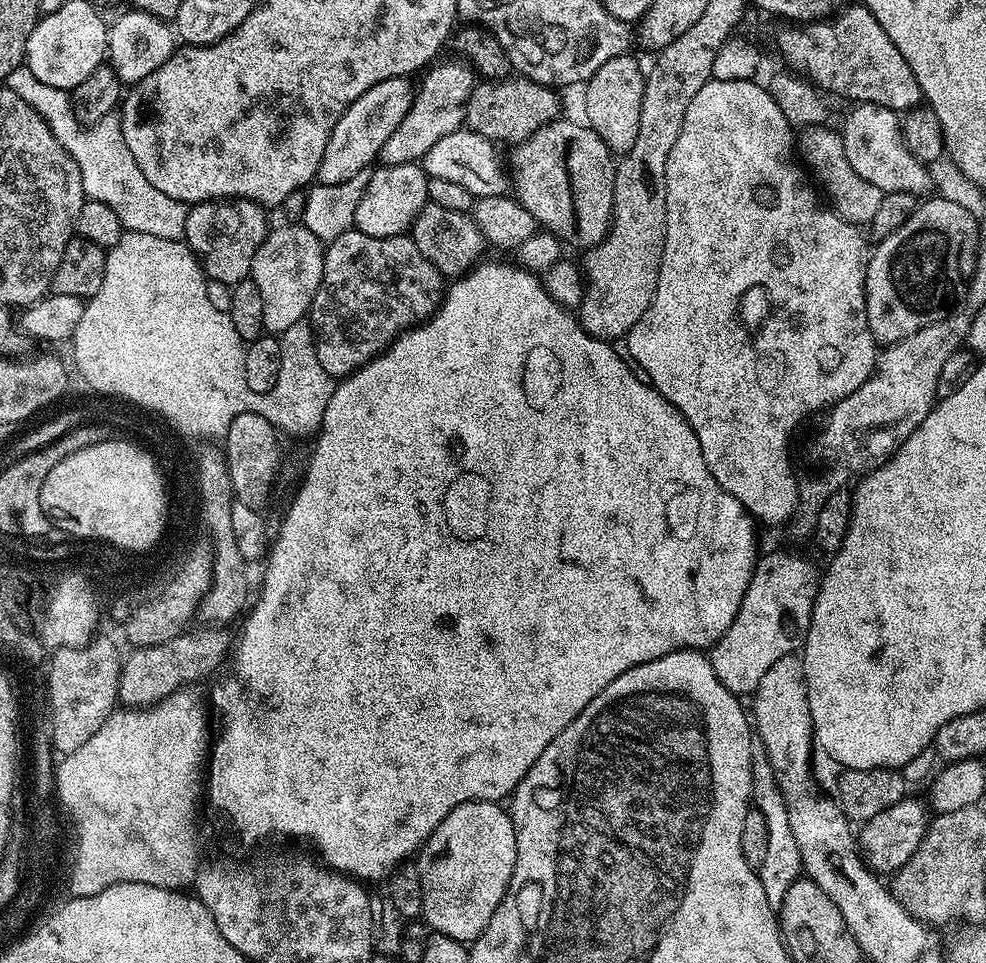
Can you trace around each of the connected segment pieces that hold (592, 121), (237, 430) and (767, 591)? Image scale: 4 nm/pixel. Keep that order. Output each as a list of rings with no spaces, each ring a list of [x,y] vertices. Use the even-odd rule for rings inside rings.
[[[632,54],[615,56],[610,62],[598,66],[598,70],[583,85],[584,116],[588,127],[593,128],[606,142],[613,154],[623,154],[638,139],[638,122],[642,118],[642,94],[644,93],[645,69],[640,69]]]
[[[238,414],[234,422],[230,422],[228,433],[222,437],[222,455],[228,463],[228,473],[232,483],[234,500],[243,505],[263,509],[268,495],[272,492],[272,483],[276,480],[276,471],[280,468],[280,440],[278,428],[265,414]]]
[[[772,552],[769,556],[761,555],[757,559],[750,586],[742,598],[742,606],[738,606],[734,622],[730,622],[726,634],[722,634],[722,638],[710,652],[712,674],[722,686],[726,686],[728,692],[734,693],[738,698],[751,697],[758,682],[762,682],[762,677],[766,675],[766,670],[770,670],[770,666],[774,666],[778,658],[791,656],[797,651],[802,637],[807,633],[821,579],[821,573],[816,573],[815,566],[796,552]]]

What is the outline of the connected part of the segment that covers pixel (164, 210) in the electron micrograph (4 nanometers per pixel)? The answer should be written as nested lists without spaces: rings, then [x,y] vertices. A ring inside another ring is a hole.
[[[29,74],[24,76],[23,81],[19,76],[13,75],[10,80],[15,93],[39,113],[51,127],[59,144],[77,162],[87,199],[110,207],[127,232],[151,234],[171,241],[184,238],[189,205],[170,198],[147,181],[125,142],[119,111],[107,113],[94,125],[82,128],[72,108],[73,99],[67,91],[44,84]]]

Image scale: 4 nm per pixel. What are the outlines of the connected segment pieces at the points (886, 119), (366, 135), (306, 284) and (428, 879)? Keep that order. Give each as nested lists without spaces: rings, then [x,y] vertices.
[[[867,102],[859,103],[844,120],[842,135],[844,137],[844,149],[846,158],[854,170],[858,170],[862,178],[865,178],[871,185],[876,186],[883,192],[910,193],[915,196],[925,195],[924,193],[932,186],[932,174],[923,161],[916,159],[910,152],[908,144],[904,140],[903,123],[899,113],[890,110],[888,107],[878,106]]]
[[[395,76],[378,82],[378,86],[370,86],[366,94],[359,96],[338,118],[326,142],[326,154],[322,154],[318,173],[319,183],[341,184],[365,171],[369,167],[367,164],[379,157],[386,138],[390,138],[390,134],[398,130],[402,118],[406,118],[412,108],[413,95],[413,81],[406,76]]]
[[[303,223],[273,227],[258,246],[252,262],[250,278],[262,293],[264,331],[279,334],[290,330],[294,322],[305,319],[312,307],[312,299],[322,282],[325,241],[319,240]]]
[[[467,800],[465,804],[456,805],[446,818],[440,820],[440,825],[420,849],[418,867],[422,878],[422,920],[433,933],[461,942],[477,940],[482,930],[486,930],[494,910],[498,910],[514,874],[517,829],[511,815],[500,807],[499,803],[483,800]]]

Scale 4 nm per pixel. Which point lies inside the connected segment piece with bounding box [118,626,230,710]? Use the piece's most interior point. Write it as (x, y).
(149, 674)

